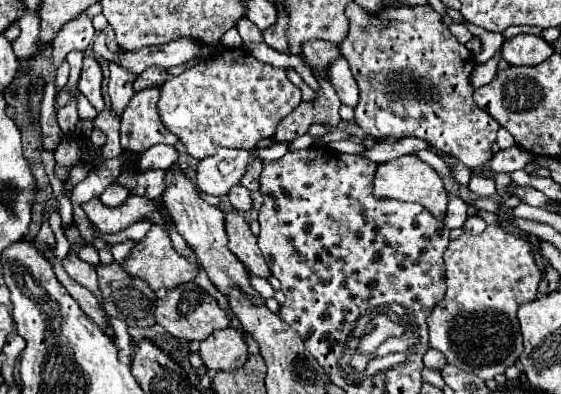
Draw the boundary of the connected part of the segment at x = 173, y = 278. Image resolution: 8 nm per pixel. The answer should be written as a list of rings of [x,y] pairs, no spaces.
[[[160,222],[154,224],[150,228],[150,232],[144,236],[144,240],[140,240],[134,250],[130,252],[128,260],[122,264],[126,268],[126,272],[130,276],[140,276],[144,278],[152,290],[160,290],[160,288],[172,288],[172,286],[180,286],[184,282],[190,282],[196,278],[200,266],[196,262],[190,262],[186,258],[182,258],[176,248],[172,246],[172,240],[168,236],[168,224]]]

